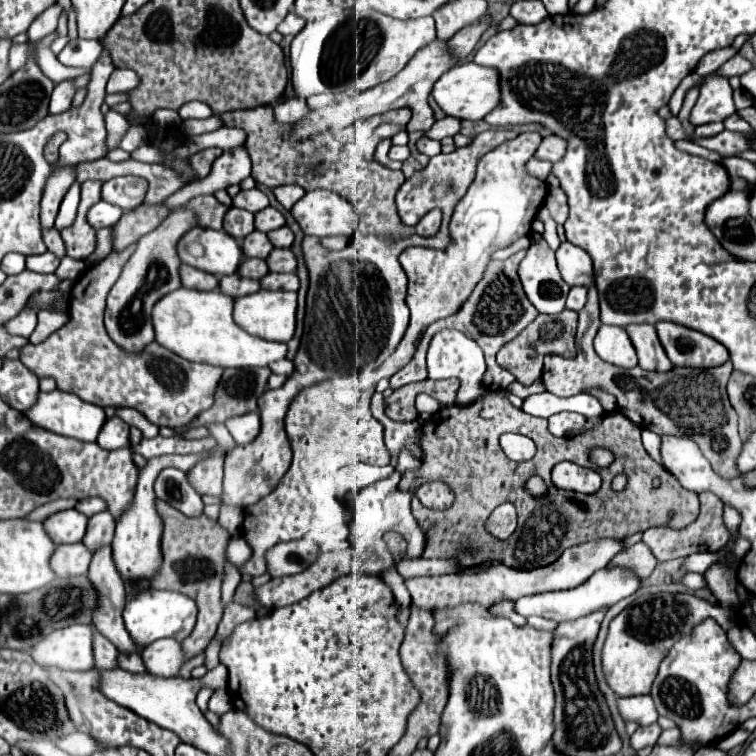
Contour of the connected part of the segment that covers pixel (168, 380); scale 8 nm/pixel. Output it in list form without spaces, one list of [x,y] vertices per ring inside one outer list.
[[[134,245],[124,251],[112,251],[104,261],[86,269],[70,291],[68,323],[40,345],[24,345],[20,349],[20,361],[38,379],[52,377],[60,391],[74,393],[88,403],[100,407],[132,407],[158,427],[182,427],[214,403],[214,389],[222,369],[186,361],[156,341],[140,353],[128,353],[108,337],[104,329],[106,297],[132,253]]]

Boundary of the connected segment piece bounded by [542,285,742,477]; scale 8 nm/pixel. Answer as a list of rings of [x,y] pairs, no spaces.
[[[588,287],[588,301],[580,311],[578,333],[576,333],[576,349],[578,355],[574,359],[564,359],[560,355],[546,355],[546,373],[542,371],[542,383],[546,379],[546,391],[558,397],[574,397],[578,393],[586,393],[588,387],[600,387],[602,391],[612,393],[618,399],[620,411],[634,421],[636,425],[644,425],[646,429],[662,435],[678,435],[690,437],[698,443],[704,457],[710,461],[712,469],[720,477],[736,477],[734,461],[742,449],[742,439],[738,435],[738,415],[728,401],[726,383],[732,373],[732,363],[726,361],[714,369],[690,369],[690,367],[674,367],[668,373],[650,373],[640,367],[622,369],[602,361],[594,347],[592,339],[600,327],[600,311],[598,311],[598,295],[596,287]]]

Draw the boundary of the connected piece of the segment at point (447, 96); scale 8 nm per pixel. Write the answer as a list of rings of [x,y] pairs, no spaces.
[[[462,61],[448,69],[434,85],[432,95],[436,103],[444,109],[446,115],[462,117],[462,119],[484,119],[490,111],[500,105],[500,73],[494,67],[484,67],[474,61]]]

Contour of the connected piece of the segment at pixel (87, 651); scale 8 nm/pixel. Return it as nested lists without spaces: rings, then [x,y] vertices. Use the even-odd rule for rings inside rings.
[[[74,623],[56,629],[32,647],[32,657],[38,665],[54,665],[66,671],[94,669],[94,629],[90,623]]]

